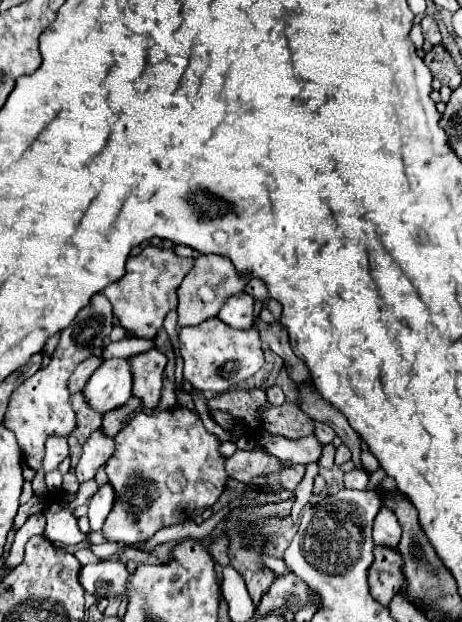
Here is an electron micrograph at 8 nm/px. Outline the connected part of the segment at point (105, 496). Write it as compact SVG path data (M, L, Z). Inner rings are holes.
M105 483L105 485L99 485L97 493L91 497L89 501L89 523L91 523L91 531L101 531L103 529L103 523L107 519L107 515L111 513L111 507L115 503L115 489L113 485Z

